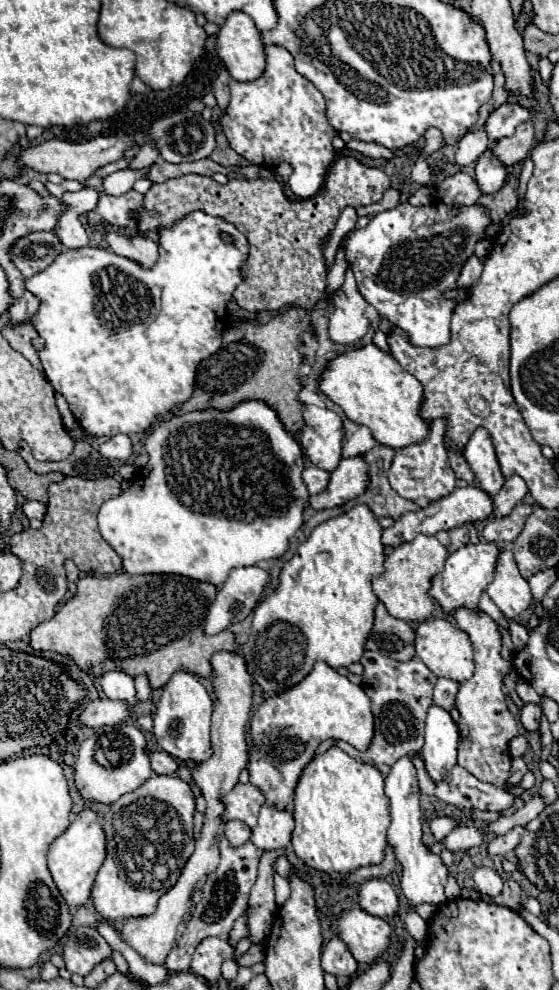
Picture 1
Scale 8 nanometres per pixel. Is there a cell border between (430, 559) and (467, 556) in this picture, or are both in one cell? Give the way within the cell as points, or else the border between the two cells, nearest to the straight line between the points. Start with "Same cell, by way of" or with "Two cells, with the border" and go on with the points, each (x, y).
Two cells, with the border (437, 609), (432, 598), (428, 595), (428, 589), (431, 585), (432, 577), (444, 569), (449, 554)

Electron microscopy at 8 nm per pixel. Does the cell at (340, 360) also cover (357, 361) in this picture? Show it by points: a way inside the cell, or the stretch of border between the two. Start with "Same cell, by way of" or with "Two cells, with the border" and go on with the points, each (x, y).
Same cell, by way of (348, 361)

